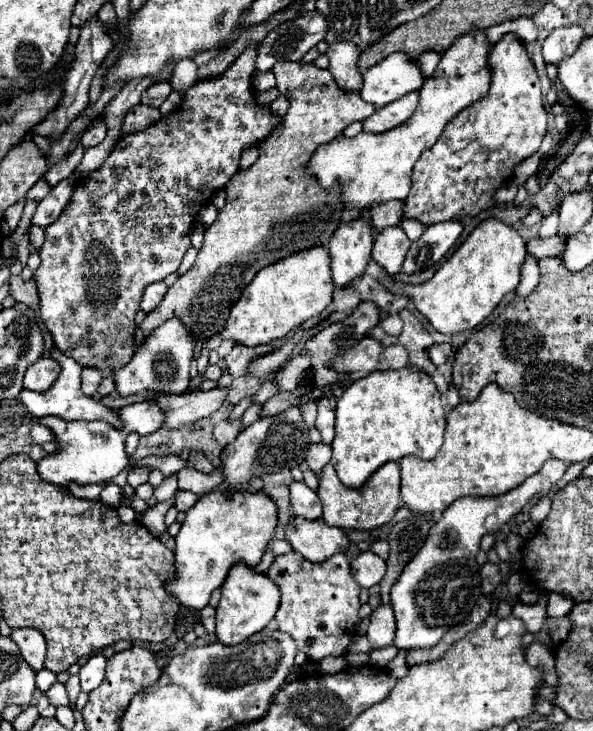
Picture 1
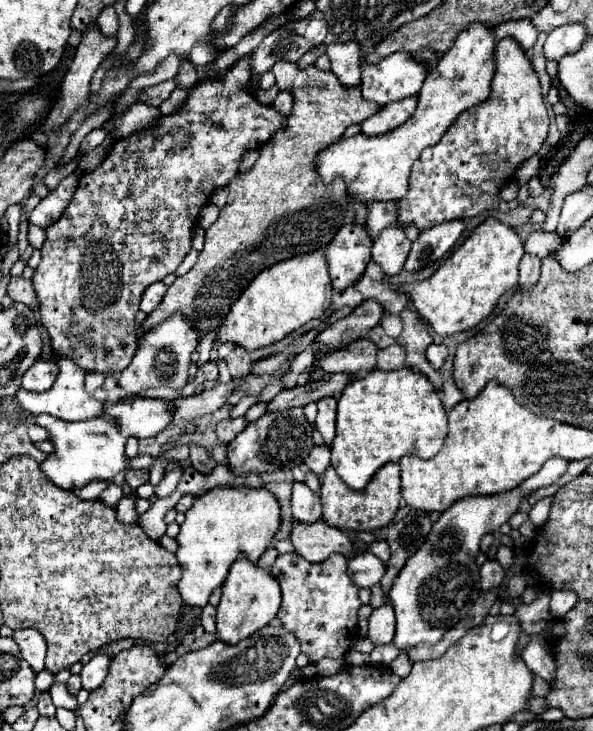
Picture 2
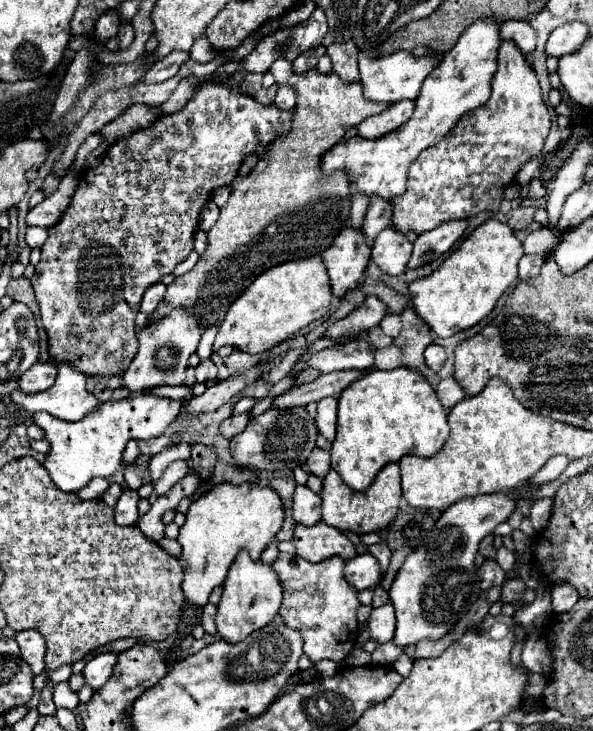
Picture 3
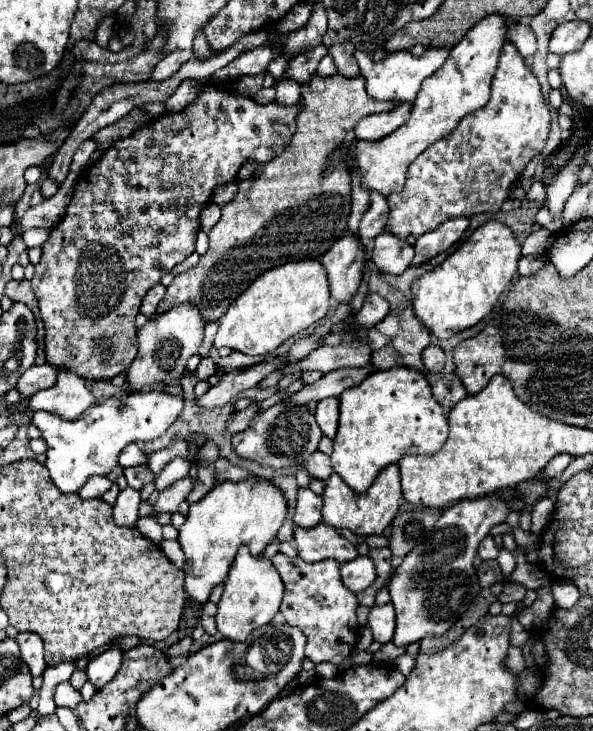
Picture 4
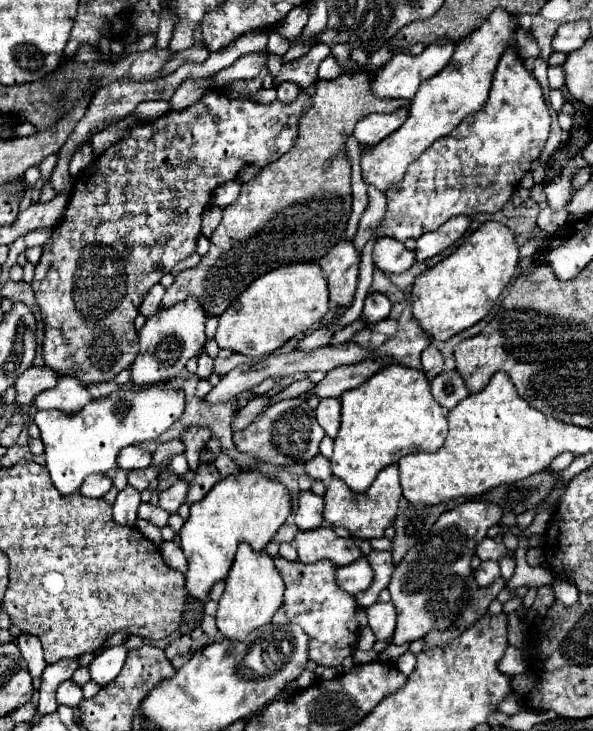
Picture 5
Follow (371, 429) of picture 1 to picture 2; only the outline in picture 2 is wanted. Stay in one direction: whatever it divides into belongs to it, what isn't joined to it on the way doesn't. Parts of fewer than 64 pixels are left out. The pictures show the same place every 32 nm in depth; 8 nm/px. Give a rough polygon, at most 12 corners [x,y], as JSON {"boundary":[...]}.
{"boundary":[[372,370],[338,398],[332,466],[362,490],[446,438],[434,384]]}

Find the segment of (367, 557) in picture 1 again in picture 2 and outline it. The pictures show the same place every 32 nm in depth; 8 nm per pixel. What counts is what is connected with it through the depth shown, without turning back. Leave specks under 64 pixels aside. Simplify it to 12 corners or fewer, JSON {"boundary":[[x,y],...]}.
{"boundary":[[372,552],[348,562],[348,572],[360,588],[382,580],[386,566]]}

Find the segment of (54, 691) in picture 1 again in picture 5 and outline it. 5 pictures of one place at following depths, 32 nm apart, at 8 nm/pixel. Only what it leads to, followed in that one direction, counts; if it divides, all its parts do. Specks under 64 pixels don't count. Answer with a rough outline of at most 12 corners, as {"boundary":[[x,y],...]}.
{"boundary":[[72,680],[58,686],[56,702],[76,708],[82,690]]}

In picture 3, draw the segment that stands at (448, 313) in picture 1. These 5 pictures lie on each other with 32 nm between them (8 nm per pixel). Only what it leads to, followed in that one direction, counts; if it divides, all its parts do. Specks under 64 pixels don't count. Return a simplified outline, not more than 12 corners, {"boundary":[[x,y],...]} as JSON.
{"boundary":[[486,220],[408,286],[440,338],[518,284],[522,242]]}

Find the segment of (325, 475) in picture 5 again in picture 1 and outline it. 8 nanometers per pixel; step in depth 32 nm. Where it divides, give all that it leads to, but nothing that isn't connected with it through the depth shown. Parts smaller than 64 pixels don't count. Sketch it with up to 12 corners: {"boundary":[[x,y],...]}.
{"boundary":[[322,442],[310,444],[306,464],[318,474],[330,462],[332,450]]}

